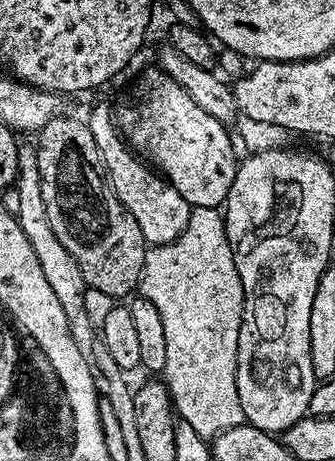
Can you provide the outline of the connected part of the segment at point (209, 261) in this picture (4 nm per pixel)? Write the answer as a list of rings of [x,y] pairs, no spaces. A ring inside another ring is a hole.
[[[192,207],[189,225],[172,243],[148,246],[138,294],[153,301],[161,322],[165,324],[165,369],[162,378],[171,392],[178,418],[189,421],[201,438],[208,441],[225,429],[233,429],[245,420],[241,397],[237,397],[237,337],[243,320],[243,286],[233,265],[233,253],[223,224],[223,211],[218,207]]]

